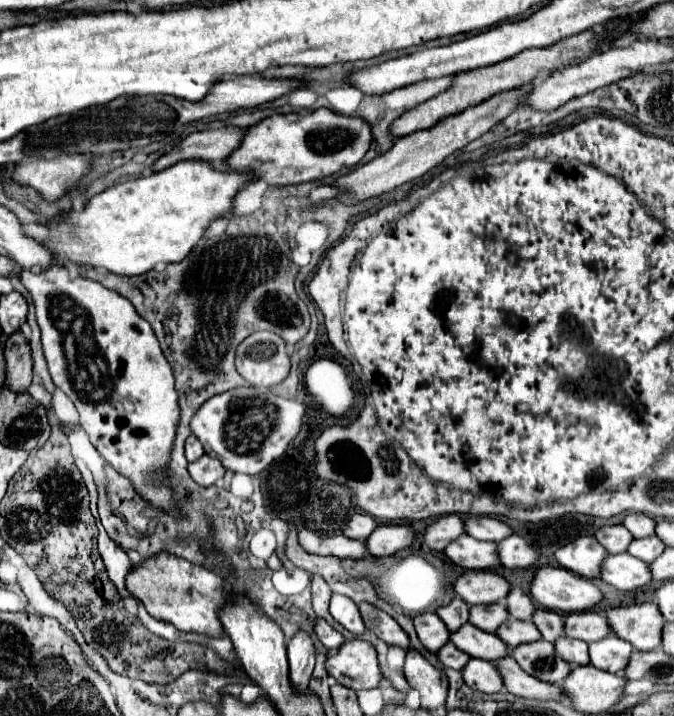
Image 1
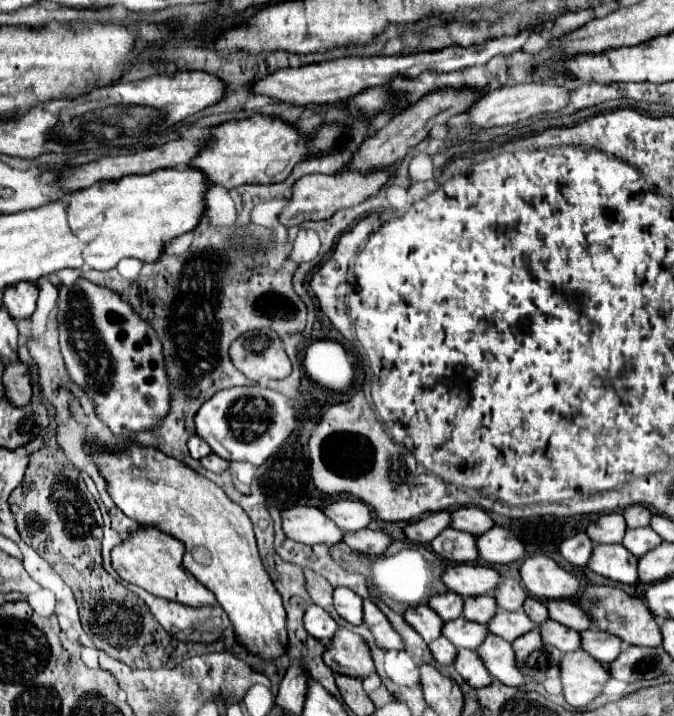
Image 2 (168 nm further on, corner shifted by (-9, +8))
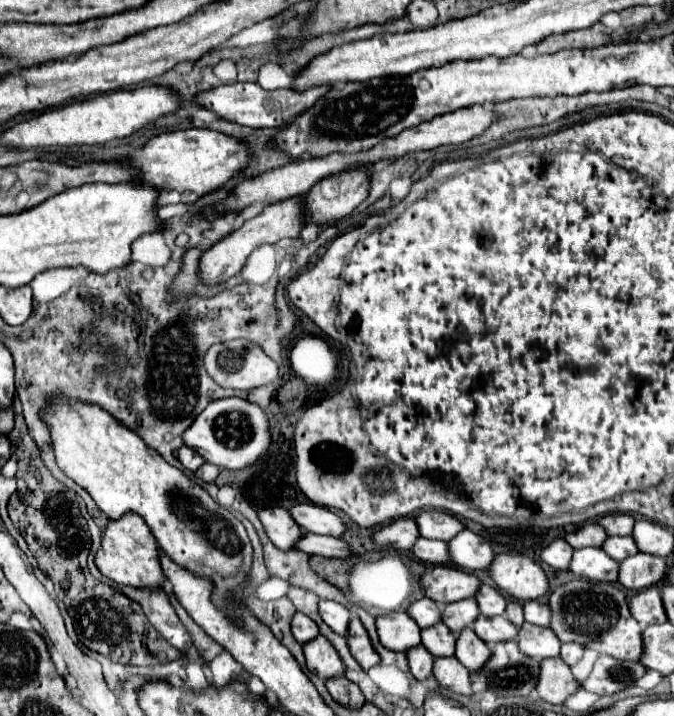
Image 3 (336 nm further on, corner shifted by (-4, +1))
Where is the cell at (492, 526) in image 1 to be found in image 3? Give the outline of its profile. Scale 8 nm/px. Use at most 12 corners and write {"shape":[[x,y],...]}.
{"shape":[[422,511],[414,521],[422,537],[448,541],[464,529],[454,515]]}

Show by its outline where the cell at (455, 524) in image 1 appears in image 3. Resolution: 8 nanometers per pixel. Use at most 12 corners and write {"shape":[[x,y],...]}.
{"shape":[[412,519],[380,527],[372,541],[380,547],[410,549],[418,539]]}

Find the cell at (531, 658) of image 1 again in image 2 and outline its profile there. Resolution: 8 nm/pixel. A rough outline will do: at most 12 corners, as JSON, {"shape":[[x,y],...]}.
{"shape":[[539,628],[513,642],[527,680],[559,678],[563,652]]}

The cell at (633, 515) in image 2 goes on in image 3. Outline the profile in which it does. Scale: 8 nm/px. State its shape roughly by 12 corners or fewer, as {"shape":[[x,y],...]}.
{"shape":[[612,513],[600,517],[598,525],[612,535],[630,535],[634,519]]}

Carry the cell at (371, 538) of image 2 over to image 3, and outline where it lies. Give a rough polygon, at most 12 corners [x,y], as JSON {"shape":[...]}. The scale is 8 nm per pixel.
{"shape":[[302,535],[294,549],[322,557],[350,557],[350,547],[326,535]]}

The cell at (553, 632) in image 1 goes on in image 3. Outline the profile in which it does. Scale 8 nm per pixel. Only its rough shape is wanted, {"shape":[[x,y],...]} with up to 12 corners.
{"shape":[[518,601],[506,605],[506,617],[520,627],[524,621],[522,605]]}

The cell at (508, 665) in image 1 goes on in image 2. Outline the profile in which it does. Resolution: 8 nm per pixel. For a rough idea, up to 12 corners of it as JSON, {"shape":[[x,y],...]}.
{"shape":[[491,634],[477,652],[493,678],[523,686],[511,642]]}

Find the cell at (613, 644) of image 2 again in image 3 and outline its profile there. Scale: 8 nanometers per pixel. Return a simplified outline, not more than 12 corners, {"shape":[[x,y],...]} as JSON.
{"shape":[[564,643],[560,657],[570,667],[582,657],[584,647]]}

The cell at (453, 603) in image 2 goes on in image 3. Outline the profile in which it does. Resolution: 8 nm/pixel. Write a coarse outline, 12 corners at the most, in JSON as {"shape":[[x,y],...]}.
{"shape":[[414,601],[406,611],[418,627],[440,621],[440,605]]}

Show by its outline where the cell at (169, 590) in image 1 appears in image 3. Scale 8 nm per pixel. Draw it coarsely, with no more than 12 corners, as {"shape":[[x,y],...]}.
{"shape":[[140,515],[108,521],[94,563],[120,585],[162,587]]}

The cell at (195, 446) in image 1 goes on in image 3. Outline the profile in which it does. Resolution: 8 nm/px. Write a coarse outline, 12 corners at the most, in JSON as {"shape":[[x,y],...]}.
{"shape":[[180,447],[178,459],[192,473],[204,463],[196,451]]}

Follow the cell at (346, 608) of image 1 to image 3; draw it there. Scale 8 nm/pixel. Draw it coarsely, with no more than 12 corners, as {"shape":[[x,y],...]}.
{"shape":[[320,601],[322,621],[346,635],[350,611],[334,601]]}

